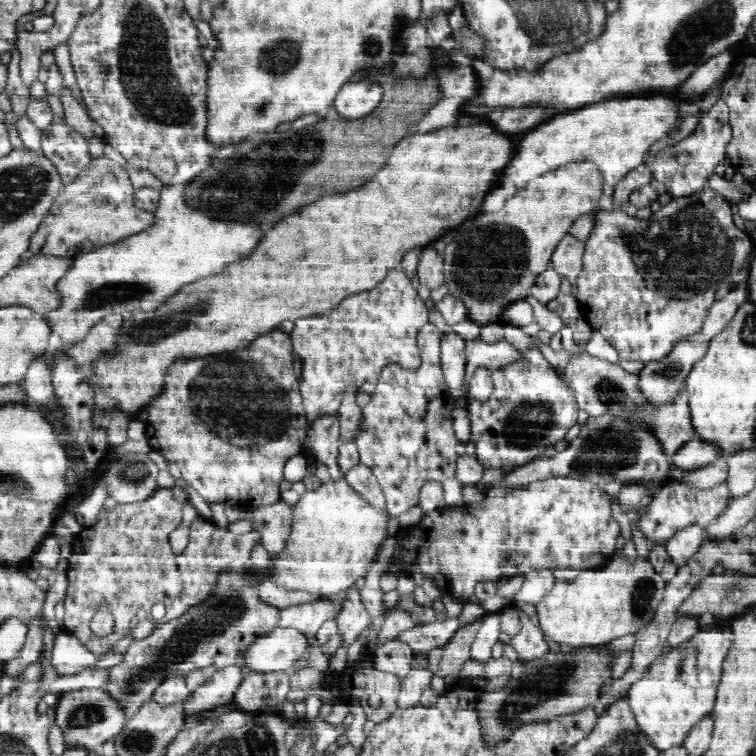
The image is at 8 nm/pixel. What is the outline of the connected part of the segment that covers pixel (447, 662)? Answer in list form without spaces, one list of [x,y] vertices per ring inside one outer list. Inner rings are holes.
[[[483,618],[462,625],[462,628],[454,633],[454,636],[446,644],[444,656],[435,672],[436,675],[445,677],[461,672],[462,665],[470,658],[470,647],[474,642],[478,629],[482,626],[482,622]]]

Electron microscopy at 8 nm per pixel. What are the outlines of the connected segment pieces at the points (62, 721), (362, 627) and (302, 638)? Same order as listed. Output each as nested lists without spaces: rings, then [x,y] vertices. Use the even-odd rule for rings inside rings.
[[[106,687],[88,689],[84,688],[78,691],[65,692],[60,694],[56,704],[56,724],[64,730],[65,745],[70,745],[78,741],[78,743],[86,743],[90,749],[96,753],[102,753],[102,746],[108,740],[113,740],[128,724],[130,716],[128,716],[128,707],[124,705],[124,701],[120,701],[110,689]]]
[[[352,590],[345,600],[344,608],[335,616],[340,646],[350,648],[372,624],[368,609],[361,602],[359,592]]]
[[[280,626],[250,646],[239,663],[247,664],[250,671],[290,673],[300,660],[307,658],[308,644],[310,639],[304,631]]]

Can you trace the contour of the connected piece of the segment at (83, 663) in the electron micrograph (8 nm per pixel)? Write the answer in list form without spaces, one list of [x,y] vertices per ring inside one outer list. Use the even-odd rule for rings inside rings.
[[[62,631],[56,640],[51,660],[59,674],[76,674],[89,667],[96,667],[104,658],[91,650],[80,638]]]

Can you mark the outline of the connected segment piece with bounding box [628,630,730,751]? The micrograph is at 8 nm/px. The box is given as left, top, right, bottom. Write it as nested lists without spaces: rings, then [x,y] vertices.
[[[696,631],[687,643],[678,648],[673,648],[668,654],[662,653],[648,668],[648,672],[636,684],[632,685],[628,692],[628,699],[632,703],[632,709],[638,717],[638,723],[644,732],[648,733],[654,744],[663,751],[674,747],[680,747],[686,735],[703,721],[706,717],[712,717],[718,698],[718,688],[723,674],[723,663],[728,651],[728,640],[714,631]]]

